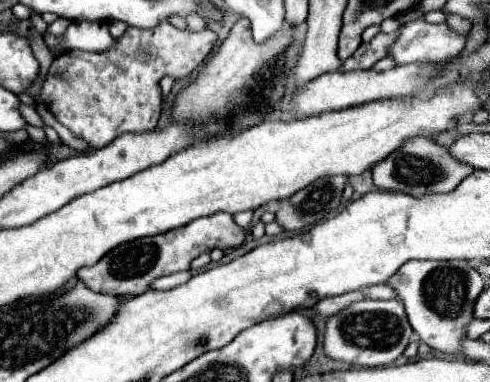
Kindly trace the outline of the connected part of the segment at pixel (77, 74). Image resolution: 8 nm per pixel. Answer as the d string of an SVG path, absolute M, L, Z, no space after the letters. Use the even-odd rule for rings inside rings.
M168 21L154 29L128 27L110 51L62 53L56 57L44 81L40 101L76 137L100 149L124 133L156 129L163 103L158 81L166 75L174 81L186 79L208 57L214 43L216 33L210 29L196 33L176 29Z

